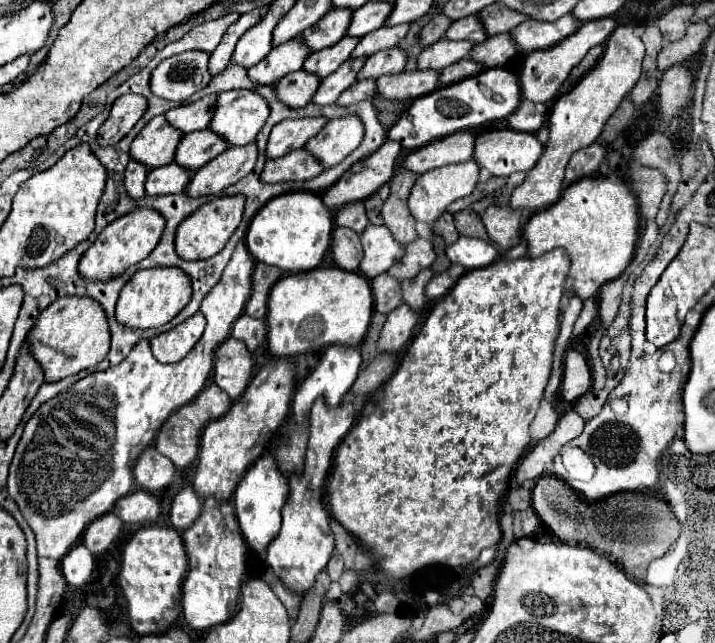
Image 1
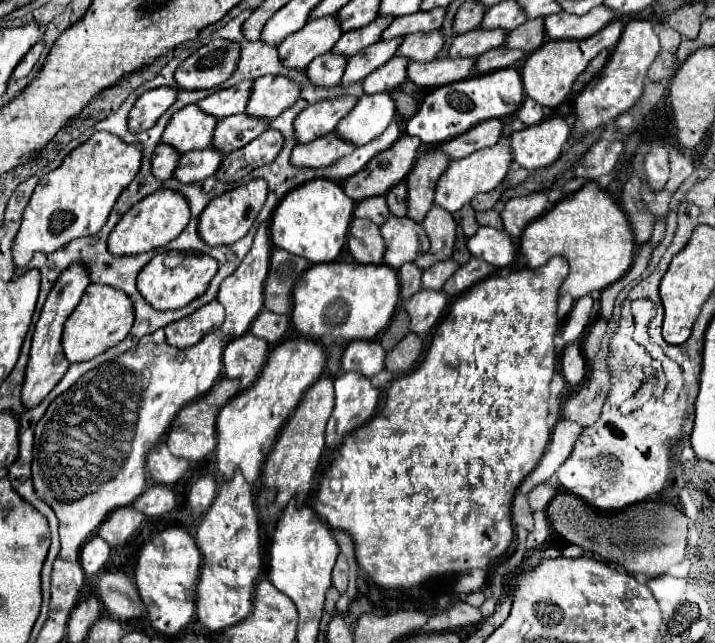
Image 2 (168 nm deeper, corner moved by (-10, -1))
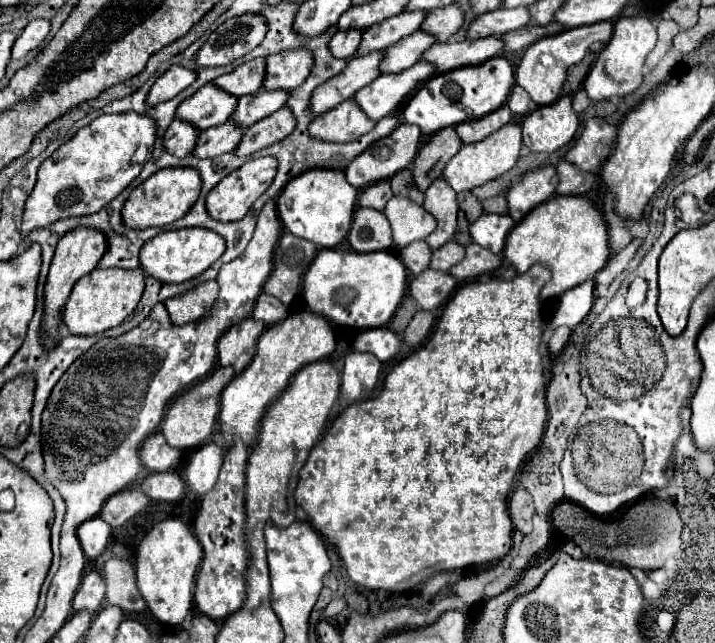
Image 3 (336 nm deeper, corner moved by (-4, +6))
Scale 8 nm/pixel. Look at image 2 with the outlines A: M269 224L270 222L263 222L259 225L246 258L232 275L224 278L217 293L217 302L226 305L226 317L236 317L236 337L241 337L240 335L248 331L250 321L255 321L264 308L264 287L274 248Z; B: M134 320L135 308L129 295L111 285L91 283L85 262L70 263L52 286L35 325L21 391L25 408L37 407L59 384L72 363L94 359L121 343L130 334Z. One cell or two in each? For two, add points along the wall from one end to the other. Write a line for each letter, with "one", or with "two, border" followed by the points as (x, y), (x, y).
A: one
B: two, border (91, 284), (83, 291), (73, 311), (67, 317), (61, 332), (63, 354), (71, 363)

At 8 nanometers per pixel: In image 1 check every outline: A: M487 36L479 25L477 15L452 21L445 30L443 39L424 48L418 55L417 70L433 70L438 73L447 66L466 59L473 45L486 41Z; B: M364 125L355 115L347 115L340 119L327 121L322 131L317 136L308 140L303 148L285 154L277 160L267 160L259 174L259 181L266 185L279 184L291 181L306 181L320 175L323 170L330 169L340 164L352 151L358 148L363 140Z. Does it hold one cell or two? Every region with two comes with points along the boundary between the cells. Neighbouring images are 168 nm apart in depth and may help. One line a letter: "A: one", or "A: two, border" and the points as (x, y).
A: two, border (443, 39), (454, 41), (467, 40), (472, 45)
B: two, border (302, 148), (314, 158), (323, 169)

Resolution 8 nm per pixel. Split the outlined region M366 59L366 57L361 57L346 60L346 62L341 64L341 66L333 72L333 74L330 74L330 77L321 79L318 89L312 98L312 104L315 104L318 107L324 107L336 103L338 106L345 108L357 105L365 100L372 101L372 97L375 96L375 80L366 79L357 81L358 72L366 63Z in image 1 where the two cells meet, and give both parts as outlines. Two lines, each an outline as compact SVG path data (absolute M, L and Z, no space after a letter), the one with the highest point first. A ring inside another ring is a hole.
M366 57L351 58L337 68L330 77L321 79L312 98L312 104L318 107L334 105L342 92L357 82L359 70L366 63Z
M366 79L354 82L345 92L340 94L338 101L335 103L343 108L357 105L365 100L371 100L375 96L375 80Z

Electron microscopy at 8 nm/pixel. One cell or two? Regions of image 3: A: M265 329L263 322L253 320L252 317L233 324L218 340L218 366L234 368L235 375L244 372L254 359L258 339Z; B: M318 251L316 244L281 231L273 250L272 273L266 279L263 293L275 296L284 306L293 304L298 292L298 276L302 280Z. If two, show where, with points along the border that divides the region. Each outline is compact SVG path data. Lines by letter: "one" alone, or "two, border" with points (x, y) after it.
A: one
B: one

